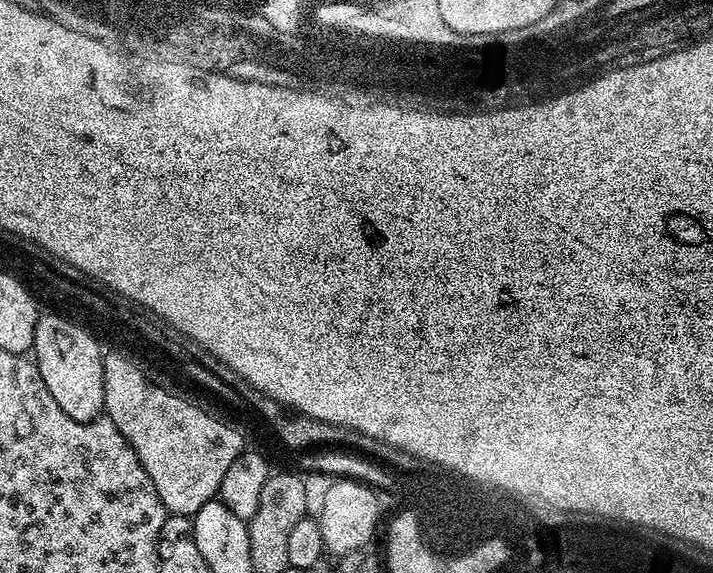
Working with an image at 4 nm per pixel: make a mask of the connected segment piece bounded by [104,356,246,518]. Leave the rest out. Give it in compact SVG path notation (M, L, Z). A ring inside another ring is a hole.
M120 356L104 357L104 412L107 419L118 426L118 430L130 442L134 454L138 454L138 462L150 474L150 482L154 482L154 490L158 498L162 498L164 507L174 516L196 515L206 502L217 499L222 478L226 478L226 470L234 466L234 462L245 451L244 436L236 428L231 428L224 420L211 416L199 403L188 399L164 396L157 391L155 382L149 373L134 360Z

